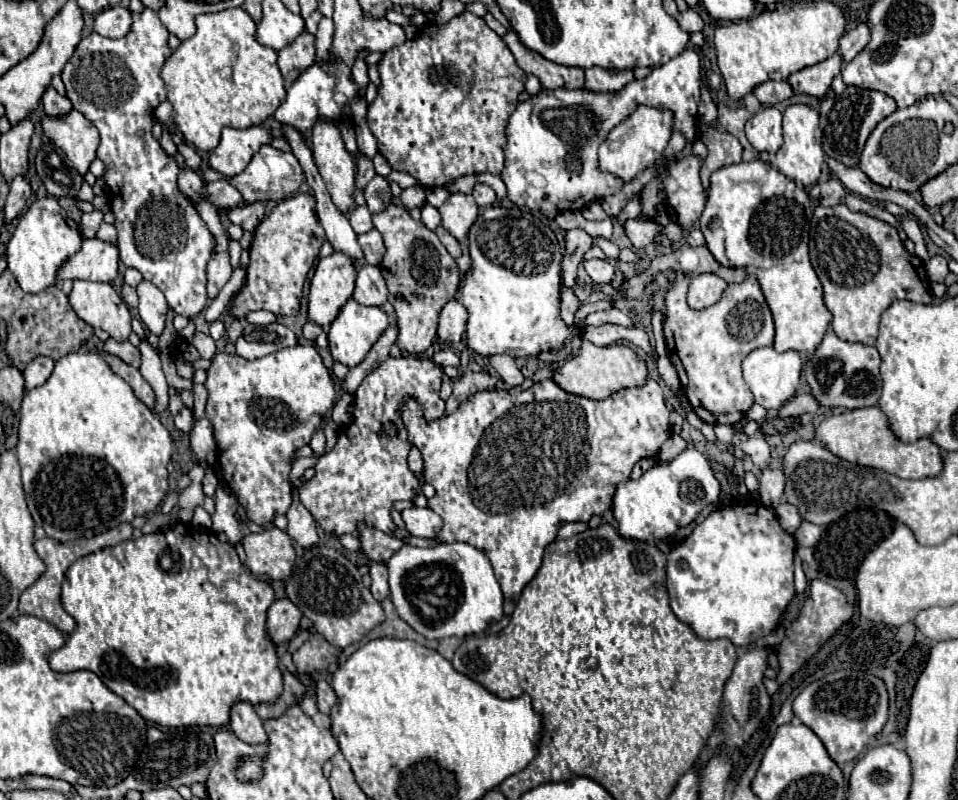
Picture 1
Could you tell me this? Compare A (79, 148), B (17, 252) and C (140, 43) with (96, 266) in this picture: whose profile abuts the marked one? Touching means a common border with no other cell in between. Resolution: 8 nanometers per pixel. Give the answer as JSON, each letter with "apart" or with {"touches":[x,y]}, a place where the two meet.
{"A":"apart","B":{"touches":[67,260]},"C":{"touches":[119,251]}}

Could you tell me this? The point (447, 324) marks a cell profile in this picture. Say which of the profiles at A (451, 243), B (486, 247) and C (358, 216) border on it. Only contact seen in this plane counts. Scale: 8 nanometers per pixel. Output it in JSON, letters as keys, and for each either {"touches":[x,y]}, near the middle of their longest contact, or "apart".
{"A":"apart","B":{"touches":[467,315]},"C":"apart"}

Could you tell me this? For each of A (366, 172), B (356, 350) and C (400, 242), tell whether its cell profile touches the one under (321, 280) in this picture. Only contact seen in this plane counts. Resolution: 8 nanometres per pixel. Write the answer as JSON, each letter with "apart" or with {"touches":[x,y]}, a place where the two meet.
{"A":"apart","B":{"touches":[338,313]},"C":"apart"}

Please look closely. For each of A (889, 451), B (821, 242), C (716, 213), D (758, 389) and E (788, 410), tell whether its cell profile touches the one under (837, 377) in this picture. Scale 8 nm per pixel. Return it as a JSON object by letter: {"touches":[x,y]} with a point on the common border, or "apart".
{"A":{"touches":[854,408]},"B":{"touches":[850,340]},"C":{"touches":[818,345]},"D":{"touches":[802,369]},"E":{"touches":[816,399]}}

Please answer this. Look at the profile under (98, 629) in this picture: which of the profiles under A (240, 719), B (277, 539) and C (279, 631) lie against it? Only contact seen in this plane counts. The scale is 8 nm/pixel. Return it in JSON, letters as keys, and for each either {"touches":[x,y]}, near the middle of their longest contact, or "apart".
{"A":{"touches":[234,704]},"B":{"touches":[250,571]},"C":{"touches":[266,625]}}

